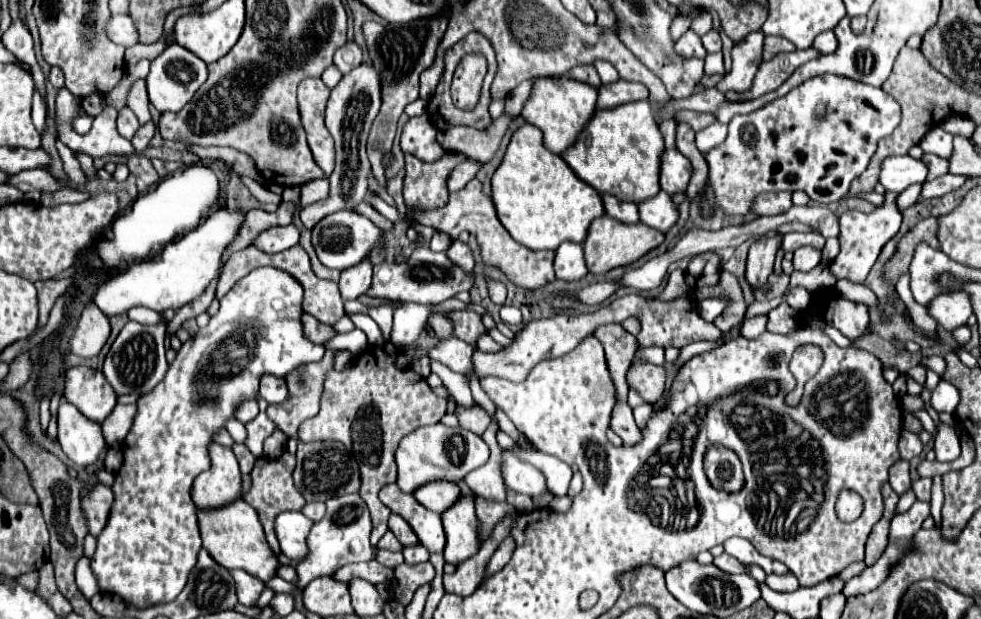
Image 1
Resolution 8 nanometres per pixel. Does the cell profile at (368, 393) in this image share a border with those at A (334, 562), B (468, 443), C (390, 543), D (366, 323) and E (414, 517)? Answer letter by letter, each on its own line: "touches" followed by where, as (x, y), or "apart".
A: touches (370, 515)
B: touches (402, 438)
C: touches (382, 538)
D: touches (375, 346)
E: touches (381, 499)

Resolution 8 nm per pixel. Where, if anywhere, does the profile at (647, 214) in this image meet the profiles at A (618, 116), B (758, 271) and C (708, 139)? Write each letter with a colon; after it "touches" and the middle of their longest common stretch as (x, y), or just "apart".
A: touches (649, 198)
B: apart
C: apart

